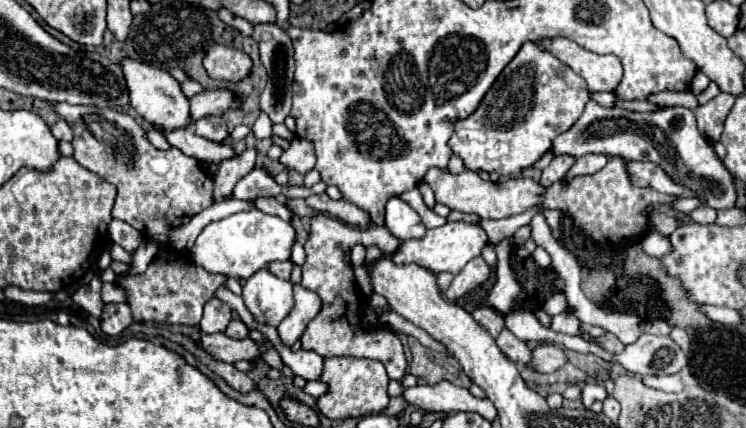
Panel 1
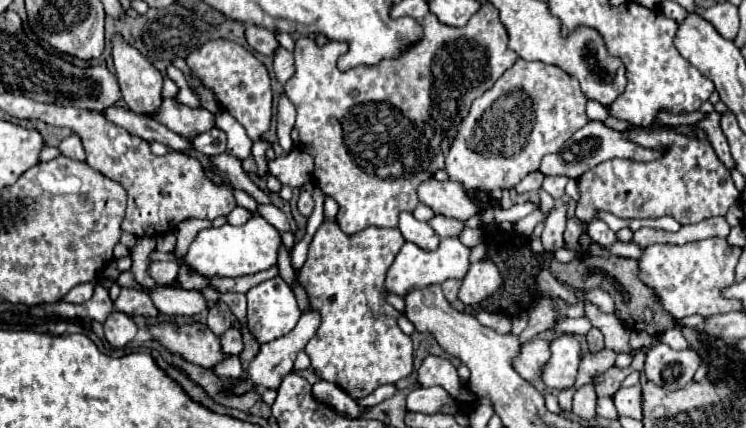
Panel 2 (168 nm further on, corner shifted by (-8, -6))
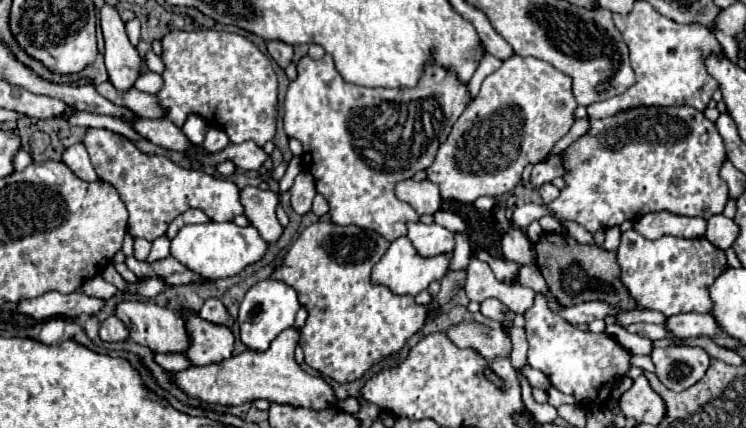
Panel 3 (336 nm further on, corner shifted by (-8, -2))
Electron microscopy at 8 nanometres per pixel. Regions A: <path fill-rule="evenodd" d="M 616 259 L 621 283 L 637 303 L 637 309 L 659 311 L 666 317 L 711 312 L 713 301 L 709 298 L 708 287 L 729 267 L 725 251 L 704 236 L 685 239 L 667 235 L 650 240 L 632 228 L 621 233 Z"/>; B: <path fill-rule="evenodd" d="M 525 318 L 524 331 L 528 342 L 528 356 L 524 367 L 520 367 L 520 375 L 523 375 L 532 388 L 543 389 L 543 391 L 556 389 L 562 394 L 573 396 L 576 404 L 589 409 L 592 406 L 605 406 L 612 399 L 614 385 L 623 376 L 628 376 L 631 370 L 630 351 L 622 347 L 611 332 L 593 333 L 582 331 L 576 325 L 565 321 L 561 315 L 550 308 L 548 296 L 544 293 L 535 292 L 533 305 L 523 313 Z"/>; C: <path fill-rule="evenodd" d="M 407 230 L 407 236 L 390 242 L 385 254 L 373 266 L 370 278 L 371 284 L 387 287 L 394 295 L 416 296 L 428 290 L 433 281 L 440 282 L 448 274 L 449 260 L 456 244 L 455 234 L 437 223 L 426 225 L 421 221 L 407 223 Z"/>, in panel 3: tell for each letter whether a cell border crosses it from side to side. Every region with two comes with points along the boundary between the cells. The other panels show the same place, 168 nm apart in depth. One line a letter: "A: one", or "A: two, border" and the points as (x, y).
A: one
B: two, border (526, 364), (537, 368), (543, 373), (551, 386)
C: two, border (407, 236), (416, 252), (422, 256), (431, 257), (436, 254), (451, 254)

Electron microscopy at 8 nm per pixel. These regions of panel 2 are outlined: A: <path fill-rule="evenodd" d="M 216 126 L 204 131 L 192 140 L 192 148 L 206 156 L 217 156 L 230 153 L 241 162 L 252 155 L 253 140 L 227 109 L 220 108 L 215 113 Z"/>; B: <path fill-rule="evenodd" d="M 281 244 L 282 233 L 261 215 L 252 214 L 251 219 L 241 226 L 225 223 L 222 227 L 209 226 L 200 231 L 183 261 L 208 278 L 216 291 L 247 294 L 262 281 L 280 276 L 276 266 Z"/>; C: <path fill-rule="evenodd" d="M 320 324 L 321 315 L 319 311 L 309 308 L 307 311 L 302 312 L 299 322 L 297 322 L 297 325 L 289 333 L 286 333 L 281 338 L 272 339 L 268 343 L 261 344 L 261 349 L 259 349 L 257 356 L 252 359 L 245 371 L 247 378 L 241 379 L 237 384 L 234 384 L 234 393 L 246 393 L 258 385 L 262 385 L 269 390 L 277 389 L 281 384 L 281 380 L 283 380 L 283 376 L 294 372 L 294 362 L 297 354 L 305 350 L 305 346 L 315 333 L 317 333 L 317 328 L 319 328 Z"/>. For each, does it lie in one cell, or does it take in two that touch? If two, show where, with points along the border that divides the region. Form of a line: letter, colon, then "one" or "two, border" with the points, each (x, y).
A: two, border (215, 126), (226, 135), (226, 152)
B: two, border (275, 266), (273, 265), (264, 270), (240, 276), (210, 276), (208, 278)
C: one

